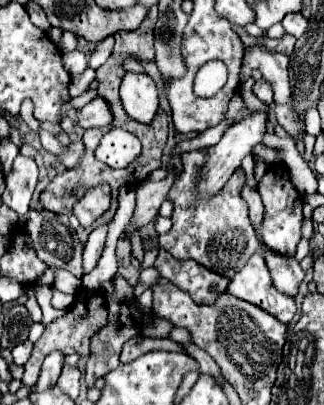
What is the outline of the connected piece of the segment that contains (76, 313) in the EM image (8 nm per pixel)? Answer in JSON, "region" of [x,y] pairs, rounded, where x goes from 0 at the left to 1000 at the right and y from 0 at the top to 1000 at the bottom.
{"region":[[[247,721],[235,746],[222,751],[222,760],[210,760],[210,775],[191,785],[173,785],[167,795],[154,795],[136,815],[136,825],[123,830],[123,840],[105,849],[93,894],[80,899],[74,914],[74,948],[99,953],[117,938],[123,923],[123,904],[130,889],[142,884],[142,874],[154,874],[160,864],[204,864],[204,874],[247,874],[247,879],[272,879],[278,874],[278,835],[309,820],[327,795],[333,795],[333,765],[327,765],[327,741],[309,721]]]}

